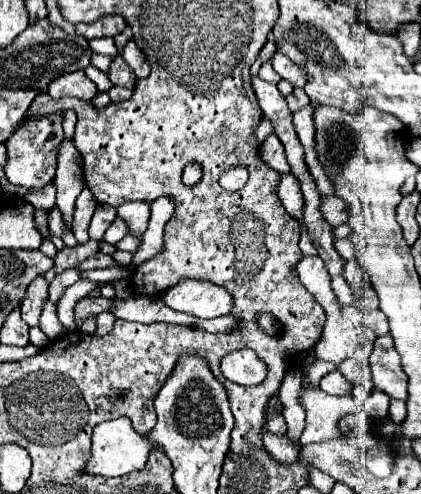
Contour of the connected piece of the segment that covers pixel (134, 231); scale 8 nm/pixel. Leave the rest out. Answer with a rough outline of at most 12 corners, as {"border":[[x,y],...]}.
{"border":[[149,203],[117,207],[129,235],[141,239],[148,227]]}

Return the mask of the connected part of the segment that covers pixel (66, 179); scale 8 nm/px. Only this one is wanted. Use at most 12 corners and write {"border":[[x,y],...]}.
{"border":[[71,139],[59,146],[53,183],[68,227],[63,241],[74,247],[73,203],[85,187],[81,156]]}

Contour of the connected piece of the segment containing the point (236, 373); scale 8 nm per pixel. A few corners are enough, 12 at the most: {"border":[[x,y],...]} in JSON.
{"border":[[251,349],[221,360],[226,379],[261,385],[265,363]]}

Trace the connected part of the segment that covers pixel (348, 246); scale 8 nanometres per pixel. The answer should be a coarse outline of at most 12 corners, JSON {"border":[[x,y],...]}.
{"border":[[337,239],[334,246],[345,261],[355,257],[349,239]]}

